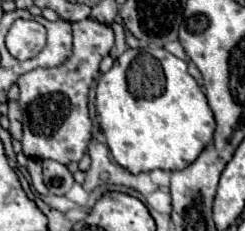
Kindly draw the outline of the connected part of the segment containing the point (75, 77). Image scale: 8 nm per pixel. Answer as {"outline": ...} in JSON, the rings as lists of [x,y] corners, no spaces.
{"outline":[[[85,19],[81,23],[73,23],[73,53],[71,57],[63,63],[63,67],[53,67],[53,69],[33,69],[17,81],[19,85],[19,107],[23,111],[23,153],[31,159],[55,159],[59,163],[69,163],[69,161],[81,161],[83,153],[87,151],[87,145],[91,141],[91,117],[87,109],[87,95],[89,87],[93,83],[93,73],[99,71],[99,61],[111,51],[115,41],[113,29],[109,25],[103,25],[93,19]]]}

